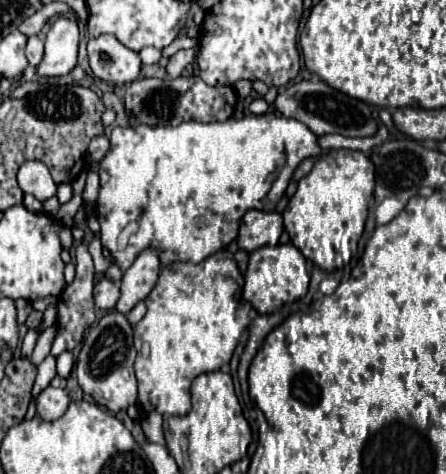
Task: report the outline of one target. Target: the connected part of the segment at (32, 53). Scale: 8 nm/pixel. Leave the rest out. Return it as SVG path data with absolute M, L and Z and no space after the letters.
M30 36L28 44L26 44L26 58L30 62L30 66L38 66L44 54L44 42L38 36Z

